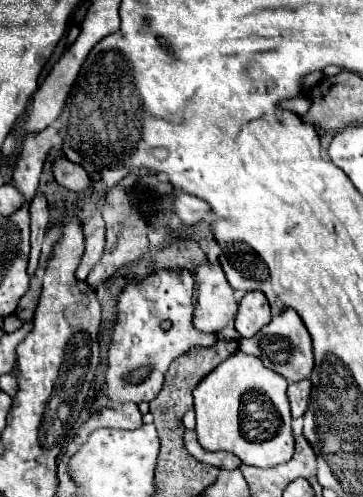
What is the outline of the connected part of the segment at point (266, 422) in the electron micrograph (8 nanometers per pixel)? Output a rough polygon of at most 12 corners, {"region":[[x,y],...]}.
{"region":[[243,351],[193,391],[203,449],[293,455],[287,381]]}

